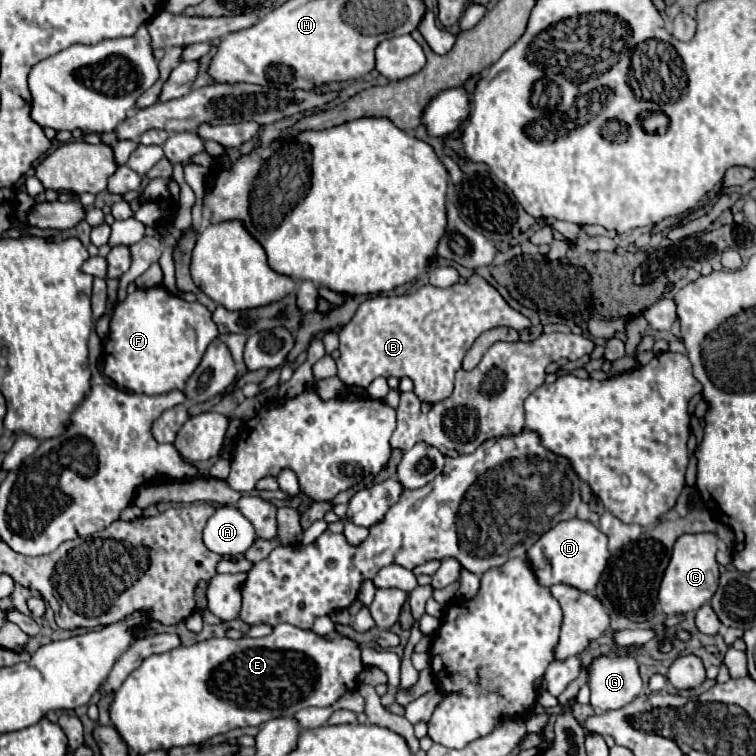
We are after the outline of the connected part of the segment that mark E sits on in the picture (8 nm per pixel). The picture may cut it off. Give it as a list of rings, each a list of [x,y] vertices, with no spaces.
[[[279,623],[271,635],[261,639],[215,637],[189,647],[181,645],[161,655],[151,655],[131,671],[113,693],[109,715],[123,743],[137,755],[157,749],[167,751],[179,745],[203,743],[239,727],[259,727],[275,717],[293,717],[305,707],[329,707],[343,693],[357,689],[357,675],[361,669],[363,663],[355,641],[341,635],[335,635],[333,641],[325,641],[313,631]]]

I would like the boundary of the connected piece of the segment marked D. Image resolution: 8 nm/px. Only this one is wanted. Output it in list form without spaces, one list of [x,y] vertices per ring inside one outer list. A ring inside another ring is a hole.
[[[581,519],[557,523],[527,551],[531,567],[541,585],[551,587],[557,583],[567,583],[581,591],[593,591],[593,587],[597,587],[597,579],[601,579],[609,555],[611,553],[607,547],[607,535],[591,521]]]

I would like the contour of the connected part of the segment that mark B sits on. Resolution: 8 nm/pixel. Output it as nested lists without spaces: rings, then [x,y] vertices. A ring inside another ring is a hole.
[[[477,273],[465,283],[445,289],[423,285],[409,295],[371,297],[359,305],[353,319],[339,331],[341,357],[337,359],[337,377],[347,385],[367,387],[379,375],[405,375],[413,381],[419,401],[435,405],[453,393],[453,377],[479,333],[495,327],[523,331],[531,327],[531,321],[509,307],[501,293]]]

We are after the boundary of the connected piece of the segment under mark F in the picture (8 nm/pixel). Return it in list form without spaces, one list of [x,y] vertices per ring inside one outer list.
[[[163,287],[137,289],[127,295],[125,301],[115,309],[110,322],[110,332],[103,343],[104,371],[103,373],[123,391],[129,393],[145,393],[145,395],[161,395],[173,389],[183,389],[187,379],[193,375],[207,345],[219,335],[217,325],[211,319],[211,313],[201,303],[187,303]]]

